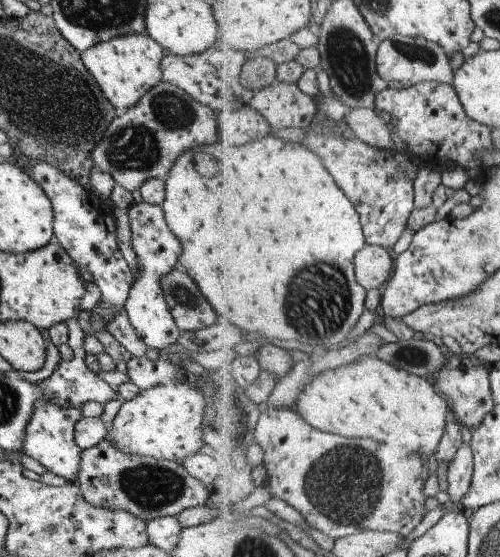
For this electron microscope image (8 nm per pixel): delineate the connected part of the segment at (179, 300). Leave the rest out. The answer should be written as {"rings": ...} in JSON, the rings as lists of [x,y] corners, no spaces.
{"rings":[[[172,269],[159,280],[160,288],[179,332],[192,332],[216,322],[212,308],[185,272]]]}

